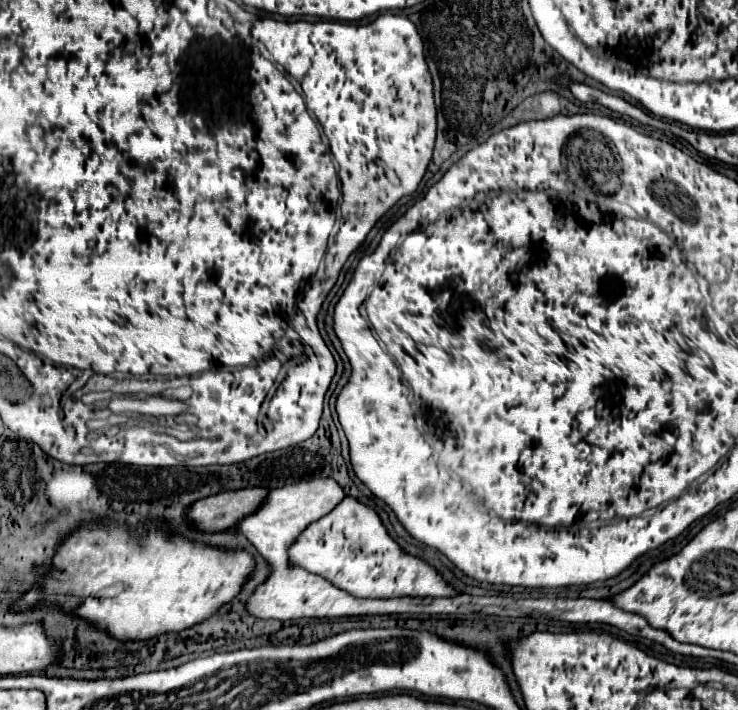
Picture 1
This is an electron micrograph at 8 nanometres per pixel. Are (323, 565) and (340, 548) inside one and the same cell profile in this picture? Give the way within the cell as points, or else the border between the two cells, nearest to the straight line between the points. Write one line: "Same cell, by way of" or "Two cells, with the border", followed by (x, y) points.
Same cell, by way of (329, 555)

